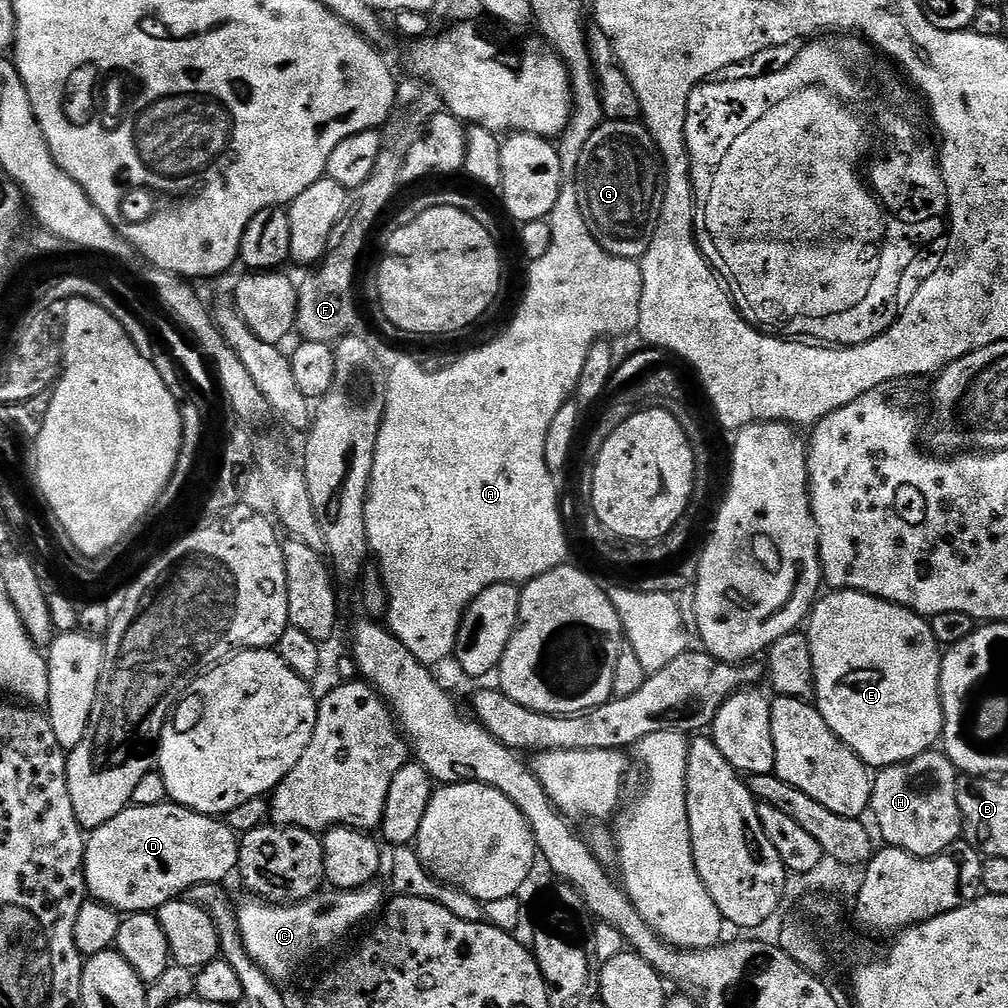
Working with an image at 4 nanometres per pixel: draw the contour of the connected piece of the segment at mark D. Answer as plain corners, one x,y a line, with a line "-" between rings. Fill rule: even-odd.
165,802
158,806
142,806
141,808
129,806
122,810
122,814
110,818
110,822
91,829
90,835
87,837
84,845
84,887
87,895
91,897
95,903
104,904
117,914
131,914
133,912
155,913
166,902
181,899
184,892
190,890
191,887
198,886
199,884
220,884
226,881
224,879
226,879
228,875
233,875
233,873
236,872
236,863
238,862
239,853
240,842
237,834
232,832
231,829
219,819
202,816
198,812
191,812
191,810
184,808
181,804
173,804
171,802

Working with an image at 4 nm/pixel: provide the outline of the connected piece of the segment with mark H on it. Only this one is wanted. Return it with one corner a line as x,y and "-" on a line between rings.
943,751
923,752
918,758
907,760
904,764
895,764
883,769
875,777
872,785
871,815
876,815
876,824
880,827
880,836
885,845
900,848
912,856
938,856
947,853
962,836
960,807
956,797
958,769
952,765

